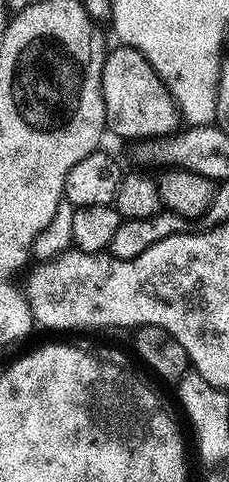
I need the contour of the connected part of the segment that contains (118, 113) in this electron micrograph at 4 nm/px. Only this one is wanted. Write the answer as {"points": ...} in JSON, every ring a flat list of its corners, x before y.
{"points":[[119,44,106,54,102,68,102,94,106,108,106,127,118,137,127,137,133,143,143,139,157,139,173,134,180,125,178,106,168,87,156,75,152,63,130,45]]}

